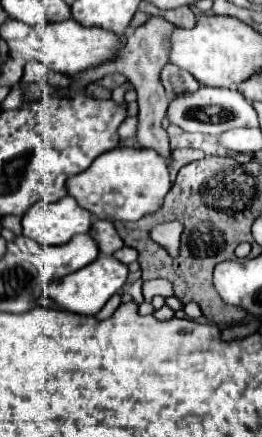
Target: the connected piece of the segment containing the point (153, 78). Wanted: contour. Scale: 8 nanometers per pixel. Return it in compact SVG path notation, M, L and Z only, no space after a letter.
M151 16L145 24L137 26L135 32L127 38L125 48L119 52L119 56L107 64L101 64L97 68L89 68L87 72L81 72L75 76L71 88L85 88L89 82L97 82L99 78L103 78L105 74L113 74L123 72L127 76L127 80L135 86L137 90L137 102L139 102L139 130L137 130L137 138L141 142L143 148L153 148L159 156L163 156L163 160L167 162L167 166L171 164L171 148L169 148L169 138L167 132L163 130L161 122L167 114L167 104L169 104L169 96L159 80L159 72L163 70L163 64L167 64L167 40L171 38L171 30L175 30L177 26L167 22L165 18L159 16Z

